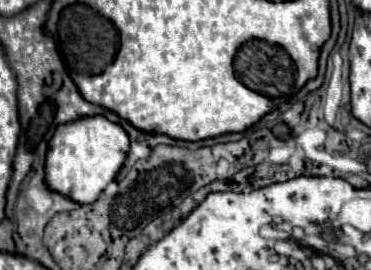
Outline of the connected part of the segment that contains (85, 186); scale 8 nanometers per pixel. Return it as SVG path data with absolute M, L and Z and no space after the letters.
M85 116L57 126L47 152L47 182L49 188L79 204L91 204L103 188L117 176L129 152L127 132L105 116Z

